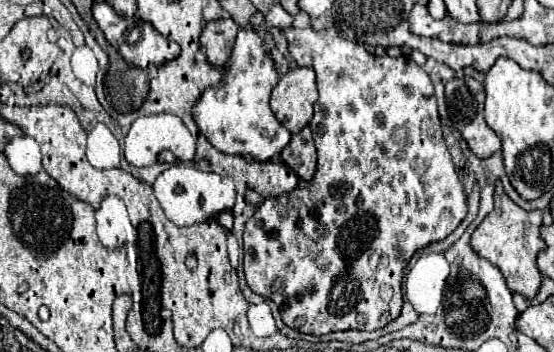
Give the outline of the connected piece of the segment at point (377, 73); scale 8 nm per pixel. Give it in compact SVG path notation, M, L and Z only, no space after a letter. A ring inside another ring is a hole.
M289 26L289 28L283 30L283 34L287 38L289 54L293 56L293 60L300 67L313 68L315 74L317 74L319 98L315 102L315 114L313 114L309 126L311 126L313 140L315 140L315 146L317 146L319 162L317 162L317 172L307 186L295 188L291 194L267 198L257 208L257 212L247 220L245 236L243 236L243 240L245 240L245 260L243 260L245 278L247 278L249 288L255 294L273 300L279 306L281 318L289 328L299 330L303 334L323 336L323 334L329 334L329 332L349 330L349 328L379 330L379 328L387 326L391 320L395 320L399 316L399 310L403 306L401 274L403 274L407 262L411 260L411 256L417 250L425 248L427 244L447 238L467 214L467 196L463 192L463 184L461 184L461 180L455 172L451 154L449 154L449 150L445 146L445 140L443 140L439 114L437 114L435 92L433 92L433 86L431 86L431 80L429 80L427 72L421 66L417 66L409 56L399 56L399 58L375 56L375 54L367 52L365 46L341 38L333 26L329 26L327 30L321 30L321 32L317 32L313 28L293 28L293 26Z

